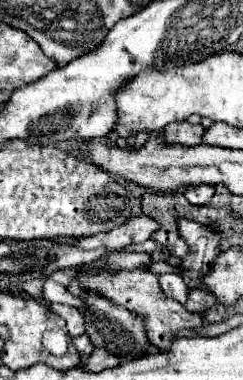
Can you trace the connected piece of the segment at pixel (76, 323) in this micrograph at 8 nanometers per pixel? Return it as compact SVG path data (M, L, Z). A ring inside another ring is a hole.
M52 303L50 305L50 311L54 311L56 315L60 315L66 321L66 327L68 327L70 337L78 337L78 335L84 333L84 317L82 317L82 313L78 309L74 309L70 305Z

